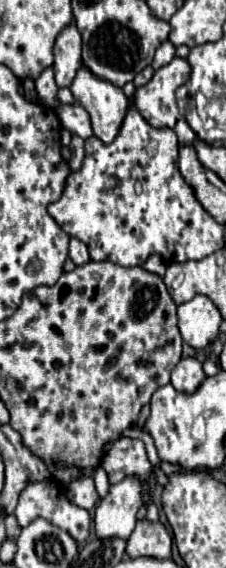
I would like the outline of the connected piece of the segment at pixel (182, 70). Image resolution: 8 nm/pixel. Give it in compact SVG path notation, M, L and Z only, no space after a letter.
M176 56L170 64L156 70L146 86L136 90L134 104L150 126L174 128L174 124L180 120L174 92L188 78L190 78L188 60Z

